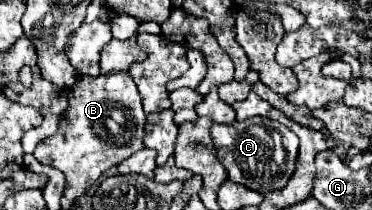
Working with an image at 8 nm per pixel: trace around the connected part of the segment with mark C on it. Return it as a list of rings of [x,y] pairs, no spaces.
[[[253,116],[233,124],[213,124],[211,134],[217,158],[229,172],[231,182],[267,194],[283,188],[295,170],[299,138],[289,128],[267,116]]]

